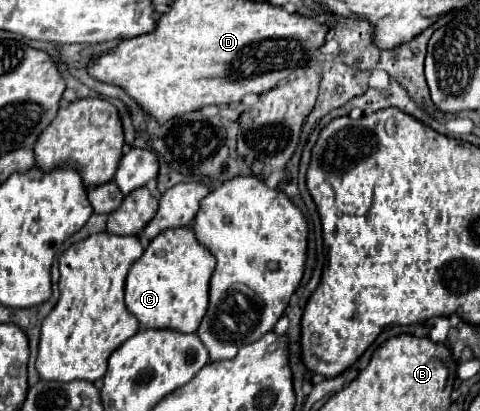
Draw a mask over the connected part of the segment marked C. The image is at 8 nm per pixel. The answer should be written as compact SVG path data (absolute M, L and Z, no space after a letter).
M190 227L168 229L154 237L126 277L126 309L144 329L194 333L208 309L208 281L216 259L198 245Z

